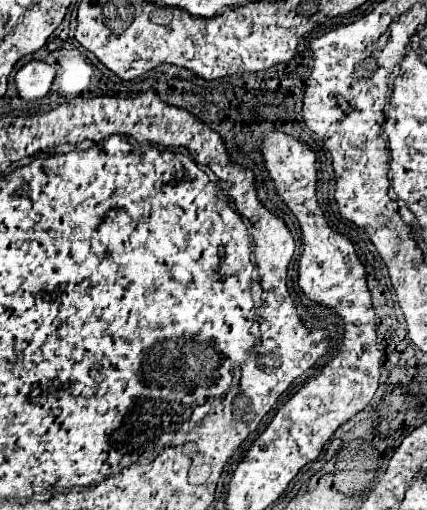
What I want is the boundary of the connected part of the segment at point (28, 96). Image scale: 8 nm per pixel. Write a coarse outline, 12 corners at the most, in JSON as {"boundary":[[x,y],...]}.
{"boundary":[[32,60],[16,72],[18,96],[44,98],[56,72]]}

